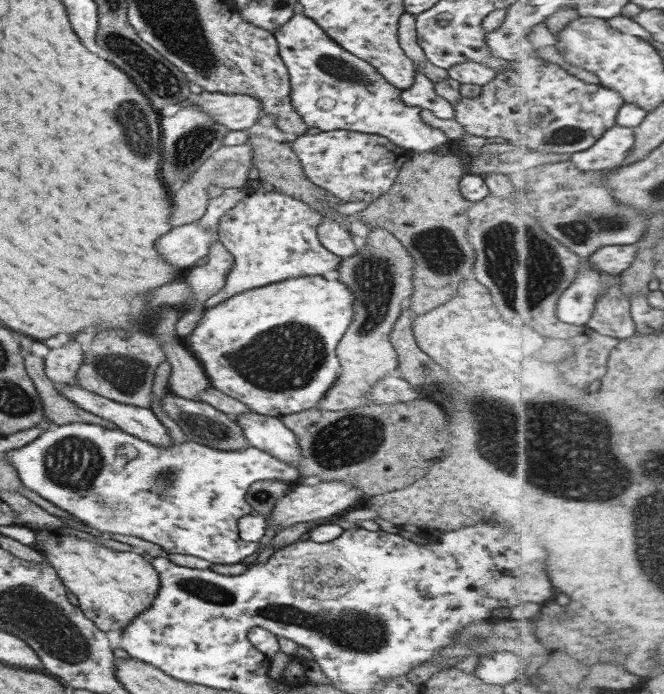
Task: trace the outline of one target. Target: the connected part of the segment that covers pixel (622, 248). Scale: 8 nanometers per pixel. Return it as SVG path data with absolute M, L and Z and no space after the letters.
M638 243L606 246L595 250L590 259L593 261L593 266L601 272L620 275L637 261L638 253L640 253Z

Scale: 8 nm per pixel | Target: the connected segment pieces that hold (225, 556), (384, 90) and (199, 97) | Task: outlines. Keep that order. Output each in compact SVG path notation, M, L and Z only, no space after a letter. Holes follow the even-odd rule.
M84 422L45 428L38 438L21 448L6 451L5 456L24 487L36 491L98 532L136 536L158 544L167 552L198 556L224 565L242 563L262 546L259 541L244 542L238 536L238 520L253 510L245 498L249 486L257 480L270 479L294 484L300 477L296 467L254 447L218 450L188 440L171 447L159 447L126 431Z
M303 13L292 15L286 25L274 32L274 37L289 72L293 107L310 128L379 134L403 149L410 149L413 155L450 141L451 135L421 119L420 107L404 104L401 92L369 62L344 50ZM324 98L330 102L320 102Z
M204 91L190 96L180 106L197 106L230 131L249 129L263 115L261 102L248 94Z

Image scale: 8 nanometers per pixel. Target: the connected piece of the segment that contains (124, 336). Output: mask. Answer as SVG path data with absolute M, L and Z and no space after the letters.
M132 330L98 332L77 370L77 384L114 402L150 409L156 368L166 360L161 344L150 336Z

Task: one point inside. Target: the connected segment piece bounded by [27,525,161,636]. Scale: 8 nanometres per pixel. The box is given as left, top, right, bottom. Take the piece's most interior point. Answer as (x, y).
(113, 587)

